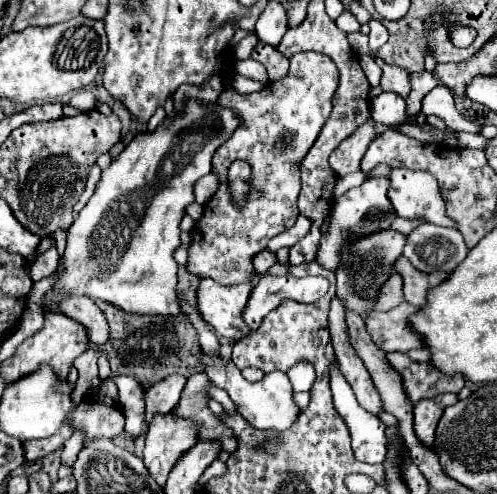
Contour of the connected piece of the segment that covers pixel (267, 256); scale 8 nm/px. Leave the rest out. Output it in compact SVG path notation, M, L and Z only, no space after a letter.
M265 250L265 252L259 252L259 256L255 256L255 270L257 270L259 274L265 274L273 264L277 264L275 252Z

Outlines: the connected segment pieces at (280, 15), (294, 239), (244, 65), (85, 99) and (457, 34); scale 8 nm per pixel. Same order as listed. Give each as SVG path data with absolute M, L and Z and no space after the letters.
M269 2L267 8L263 10L263 14L259 16L257 24L255 24L255 34L261 42L275 46L281 42L283 34L287 32L287 16L285 10L281 8L281 4Z
M297 216L297 222L287 230L287 232L281 232L279 236L275 236L271 242L269 242L269 250L279 250L281 246L293 246L297 244L303 236L307 236L311 230L311 220L307 220L305 216Z
M247 58L247 60L241 60L241 62L235 62L235 72L237 74L243 74L245 78L253 78L253 80L267 80L267 72L265 68L253 60L253 58Z
M81 90L81 92L77 92L77 94L73 94L73 98L69 100L69 104L81 104L81 110L83 112L87 112L87 110L91 110L93 108L93 104L95 104L95 96L91 94L91 92L87 92L87 90Z
M456 25L450 30L452 43L459 48L469 47L476 37L476 31L468 26Z

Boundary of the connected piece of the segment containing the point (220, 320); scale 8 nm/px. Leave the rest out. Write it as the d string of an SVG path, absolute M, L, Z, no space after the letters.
M203 278L197 302L201 316L215 328L219 336L231 338L233 342L249 336L249 326L243 320L243 310L253 292L251 284L231 284L223 286L211 278Z

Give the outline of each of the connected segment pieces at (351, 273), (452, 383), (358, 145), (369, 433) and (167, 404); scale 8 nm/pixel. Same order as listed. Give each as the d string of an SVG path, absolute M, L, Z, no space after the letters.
M379 230L359 240L347 240L339 250L339 266L335 270L337 276L337 298L343 302L345 312L355 312L365 318L365 314L375 310L375 302L379 298L381 284L393 274L393 266L403 252L407 236L397 230Z
M387 354L387 360L393 364L397 372L401 372L405 382L405 392L415 404L421 398L433 398L443 392L459 392L465 386L463 376L459 374L443 374L431 362L415 362L407 354Z
M369 118L367 124L359 126L349 138L345 138L345 140L333 150L333 154L329 156L331 168L333 168L339 176L357 172L357 170L359 170L359 162L361 162L363 154L367 152L369 144L387 129L388 127L383 126L383 124L377 124L373 118Z
M337 364L331 368L331 392L335 410L349 426L355 458L367 464L381 464L387 454L385 424L375 414L359 406L351 386L339 372Z
M173 374L167 376L165 380L153 384L147 392L145 392L145 412L147 412L147 422L151 420L151 416L155 412L171 412L175 408L175 404L179 402L183 388L187 384L187 378L181 374Z

